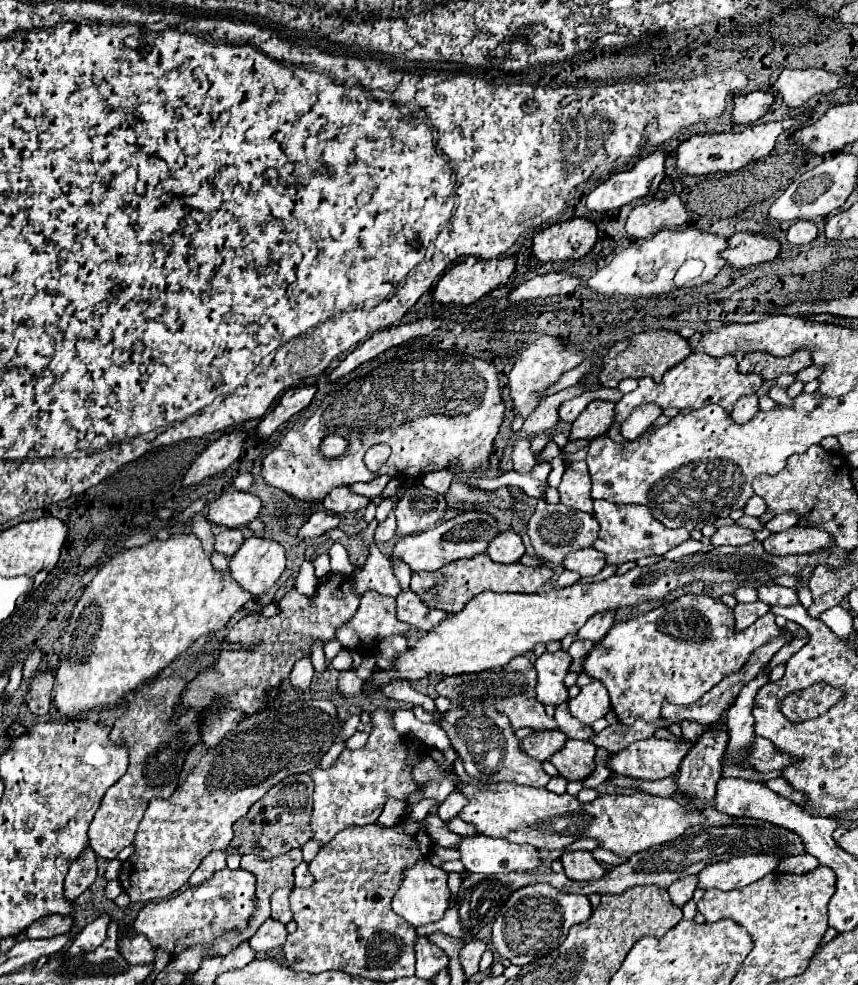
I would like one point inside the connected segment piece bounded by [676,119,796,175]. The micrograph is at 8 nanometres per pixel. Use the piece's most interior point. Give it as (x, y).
(702, 154)

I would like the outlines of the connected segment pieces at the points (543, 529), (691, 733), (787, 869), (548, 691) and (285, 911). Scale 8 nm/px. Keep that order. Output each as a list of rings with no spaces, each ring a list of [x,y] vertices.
[[[542,499],[538,501],[536,511],[530,517],[530,521],[528,521],[528,537],[532,541],[532,547],[536,549],[536,553],[542,559],[546,559],[552,565],[562,565],[562,559],[568,553],[590,547],[596,541],[598,531],[600,531],[600,525],[590,513],[570,509],[570,507],[562,505],[562,503],[550,505],[550,503],[542,501]]]
[[[682,721],[680,727],[682,727],[684,739],[690,739],[690,741],[696,741],[708,729],[708,725],[700,725],[700,723],[694,723],[694,721]]]
[[[806,853],[804,855],[789,856],[784,858],[777,869],[782,873],[803,874],[807,873],[819,865],[819,861],[812,855]]]
[[[544,651],[534,667],[538,671],[538,685],[536,685],[536,697],[538,701],[542,701],[544,705],[554,705],[558,707],[560,703],[564,703],[568,699],[568,689],[564,687],[564,677],[568,675],[568,667],[570,667],[572,657],[568,655],[568,651]]]
[[[286,887],[284,889],[276,889],[272,893],[272,897],[270,897],[270,903],[272,903],[270,917],[280,921],[280,923],[284,923],[284,925],[292,921],[292,911],[290,911],[288,897],[290,897],[290,889],[286,889]]]

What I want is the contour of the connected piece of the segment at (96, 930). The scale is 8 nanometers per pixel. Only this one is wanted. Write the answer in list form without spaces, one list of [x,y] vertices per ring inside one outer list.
[[[106,915],[98,917],[90,925],[86,925],[86,929],[74,939],[74,943],[72,943],[72,947],[68,949],[66,955],[78,955],[78,953],[92,951],[98,945],[102,945],[104,939],[106,939]]]

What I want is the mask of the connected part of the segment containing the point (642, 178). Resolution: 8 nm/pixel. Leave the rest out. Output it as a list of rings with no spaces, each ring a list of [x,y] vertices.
[[[654,151],[640,159],[632,169],[614,173],[600,183],[586,201],[590,211],[612,211],[638,197],[654,195],[664,179],[664,151]]]

